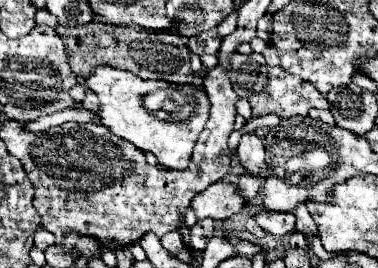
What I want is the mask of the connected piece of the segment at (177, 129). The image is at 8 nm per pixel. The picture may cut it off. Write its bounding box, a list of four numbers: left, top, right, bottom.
[84,66,210,170]

